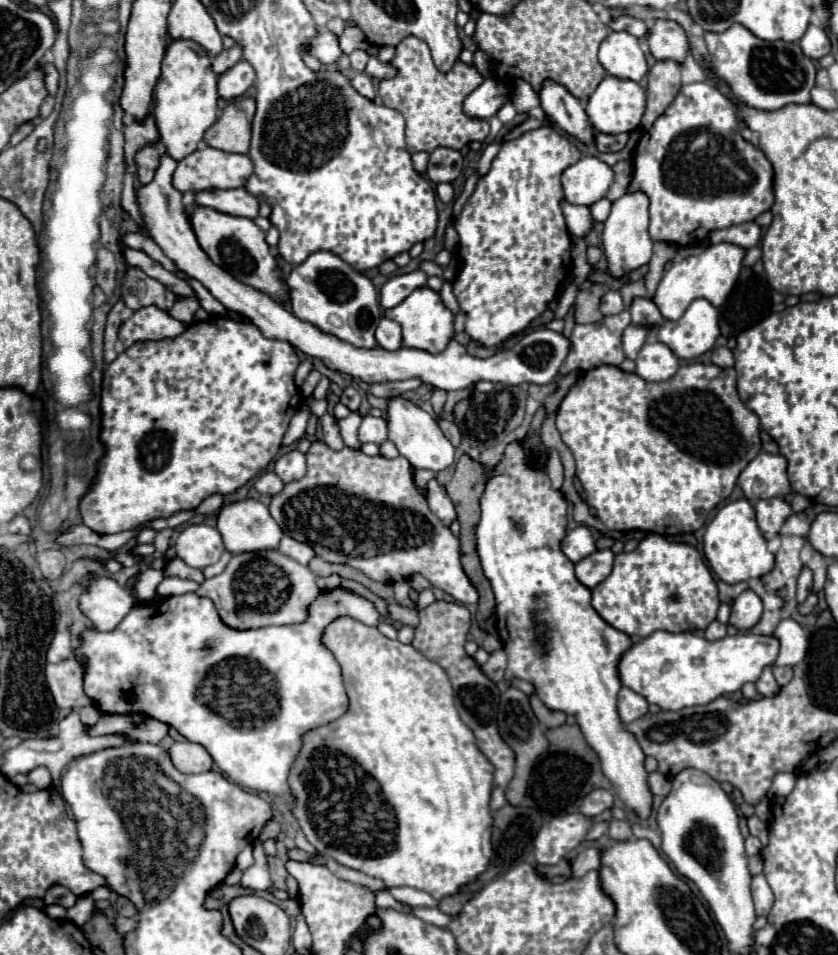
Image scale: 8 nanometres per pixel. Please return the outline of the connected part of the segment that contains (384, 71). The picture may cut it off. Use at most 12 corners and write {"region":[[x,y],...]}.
{"region":[[369,58],[365,72],[379,82],[397,70],[387,62]]}

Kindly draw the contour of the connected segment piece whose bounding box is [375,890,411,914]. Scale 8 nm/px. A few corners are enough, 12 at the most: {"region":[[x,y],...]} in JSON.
{"region":[[375,892],[379,908],[409,912],[411,906],[397,902],[389,892]]}

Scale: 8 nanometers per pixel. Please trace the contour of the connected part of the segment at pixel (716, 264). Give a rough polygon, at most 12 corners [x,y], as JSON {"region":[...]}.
{"region":[[705,248],[671,264],[653,302],[667,320],[705,298],[721,306],[745,248]]}

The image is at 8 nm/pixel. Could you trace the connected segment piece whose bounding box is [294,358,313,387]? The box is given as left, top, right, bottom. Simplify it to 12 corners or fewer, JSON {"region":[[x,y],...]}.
{"region":[[313,359],[301,361],[294,376],[298,387],[312,369]]}

